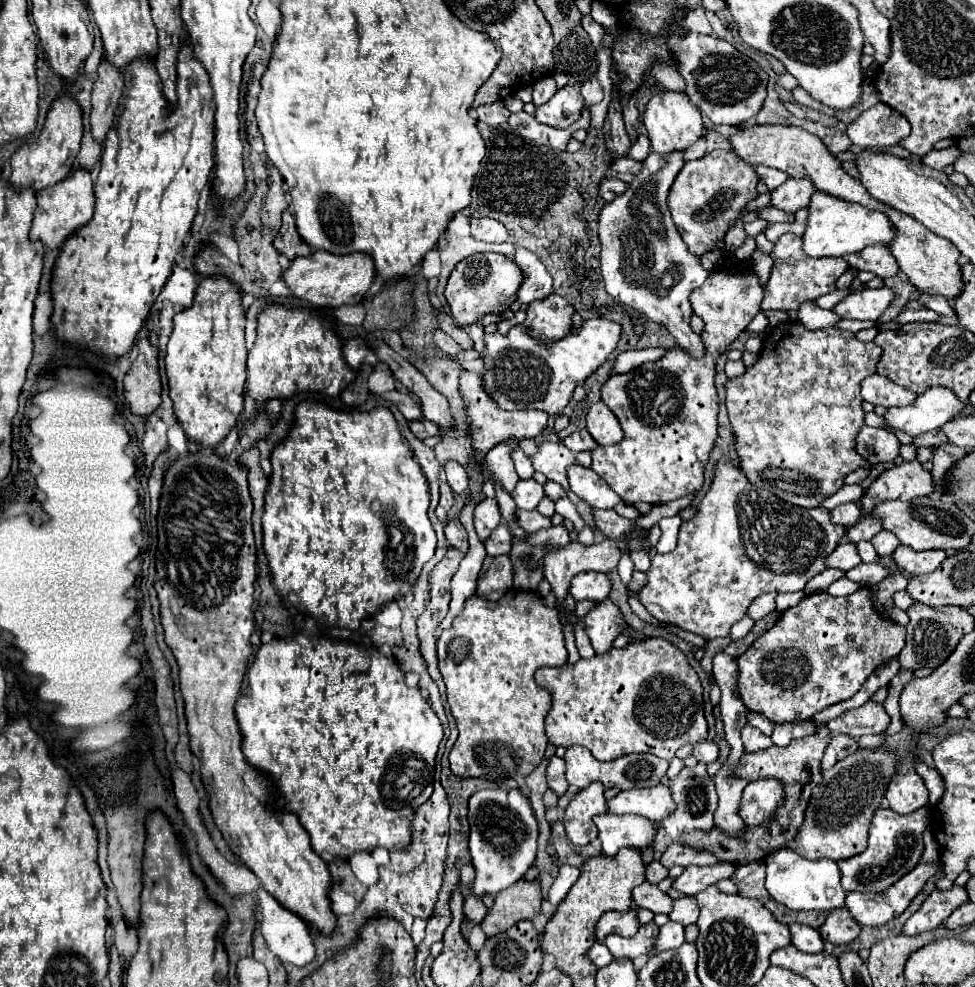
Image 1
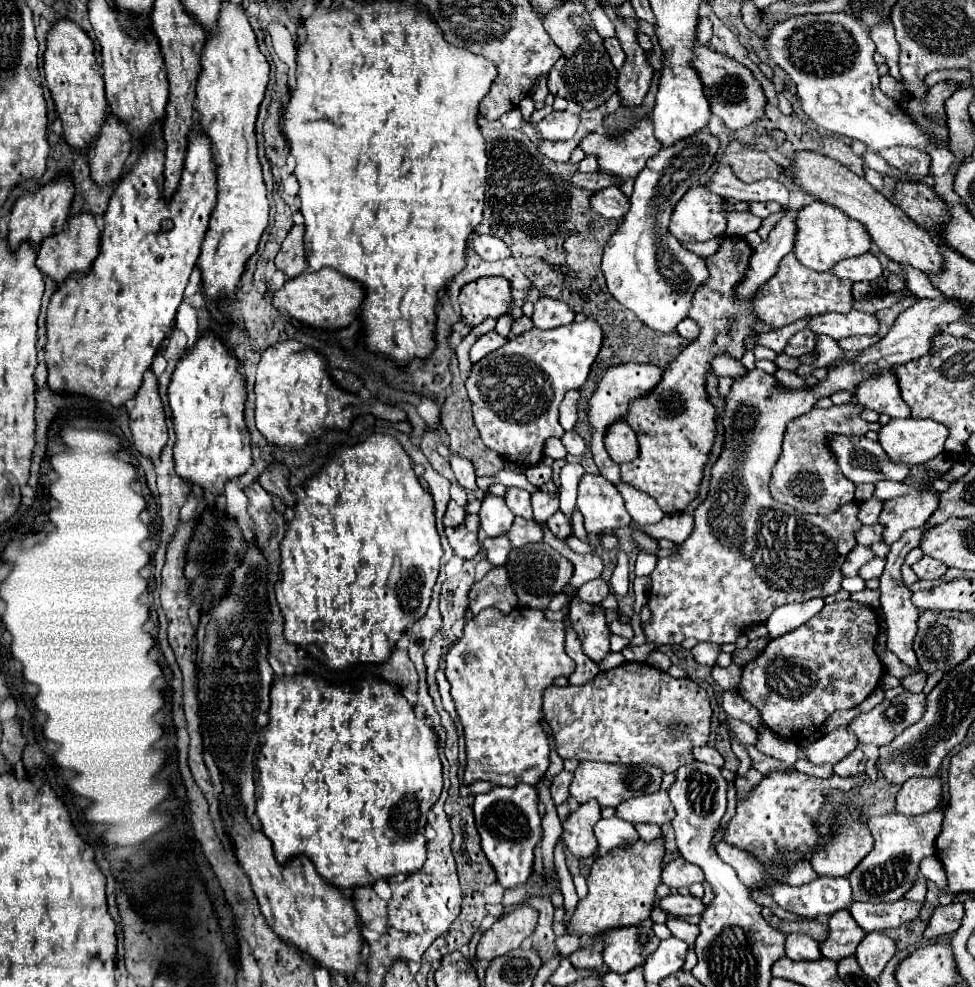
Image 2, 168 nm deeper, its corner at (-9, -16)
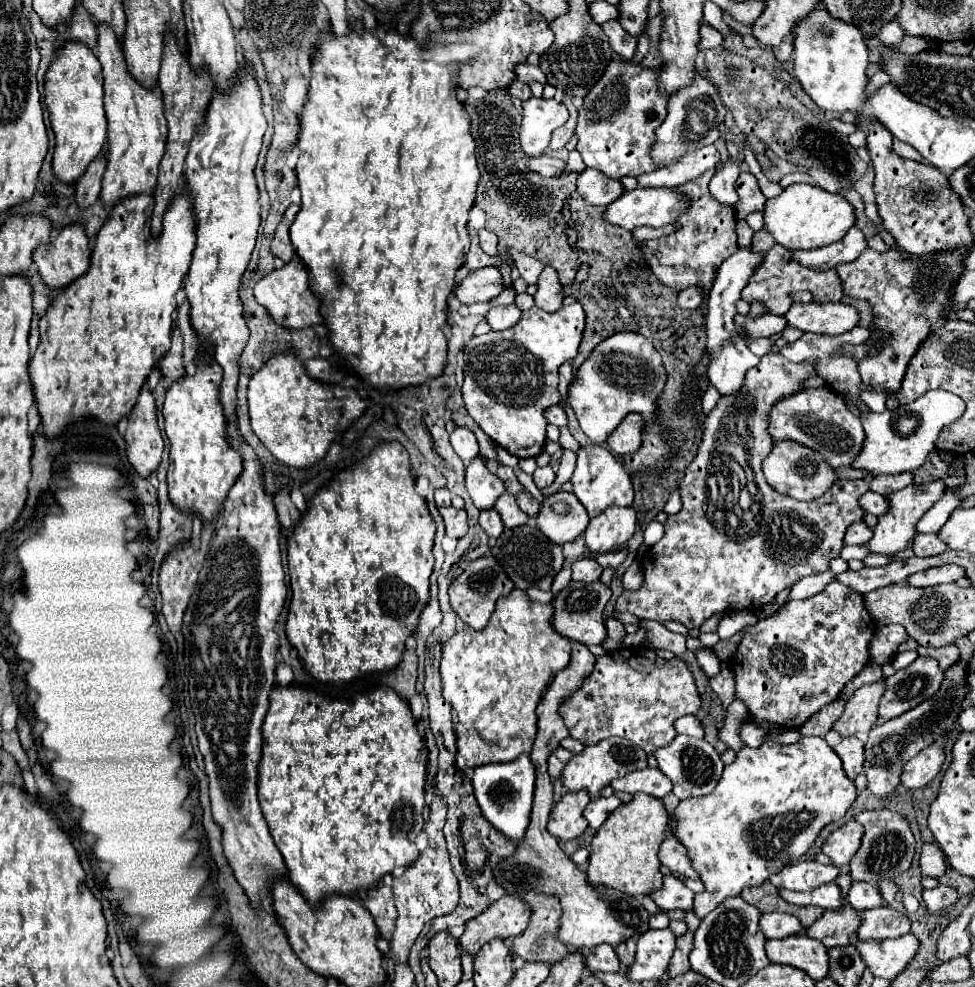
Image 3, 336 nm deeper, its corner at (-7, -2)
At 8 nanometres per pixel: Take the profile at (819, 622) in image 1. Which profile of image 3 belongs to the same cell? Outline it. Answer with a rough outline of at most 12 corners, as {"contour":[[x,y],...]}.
{"contour":[[831,582],[731,662],[753,722],[797,730],[869,662],[863,596]]}

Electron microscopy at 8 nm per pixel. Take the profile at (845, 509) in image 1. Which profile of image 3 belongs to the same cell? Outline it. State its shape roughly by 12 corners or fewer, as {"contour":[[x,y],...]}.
{"contour":[[911,472],[881,474],[871,480],[871,492],[891,494],[913,482]]}

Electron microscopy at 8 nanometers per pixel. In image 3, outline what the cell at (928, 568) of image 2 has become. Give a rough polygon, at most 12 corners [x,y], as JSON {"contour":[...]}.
{"contour":[[937,534],[913,538],[913,552],[919,558],[939,556],[947,550]]}

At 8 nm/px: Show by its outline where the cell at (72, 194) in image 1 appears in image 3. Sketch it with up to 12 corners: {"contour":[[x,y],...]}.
{"contour":[[65,226],[33,252],[53,290],[85,274],[91,260],[85,226]]}

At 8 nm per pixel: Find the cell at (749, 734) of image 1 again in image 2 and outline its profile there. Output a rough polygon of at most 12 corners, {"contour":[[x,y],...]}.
{"contour":[[727,718],[741,744],[755,744],[757,732],[741,720]]}

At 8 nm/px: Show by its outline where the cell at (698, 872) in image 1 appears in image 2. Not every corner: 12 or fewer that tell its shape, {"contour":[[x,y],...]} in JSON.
{"contour":[[669,894],[657,902],[669,918],[701,914],[703,902]]}

